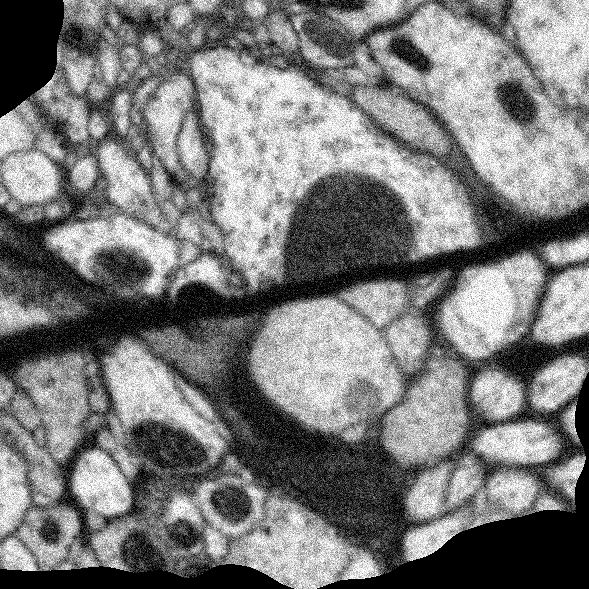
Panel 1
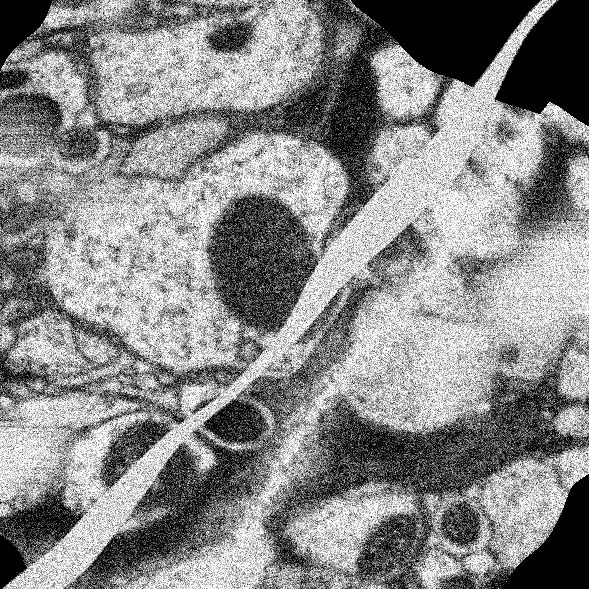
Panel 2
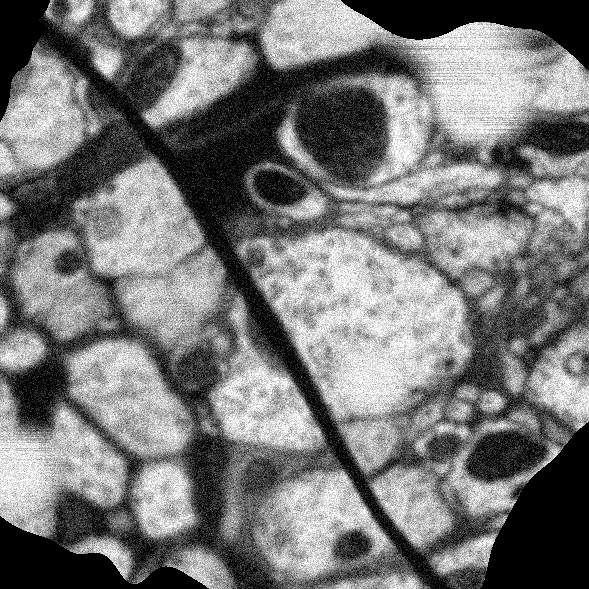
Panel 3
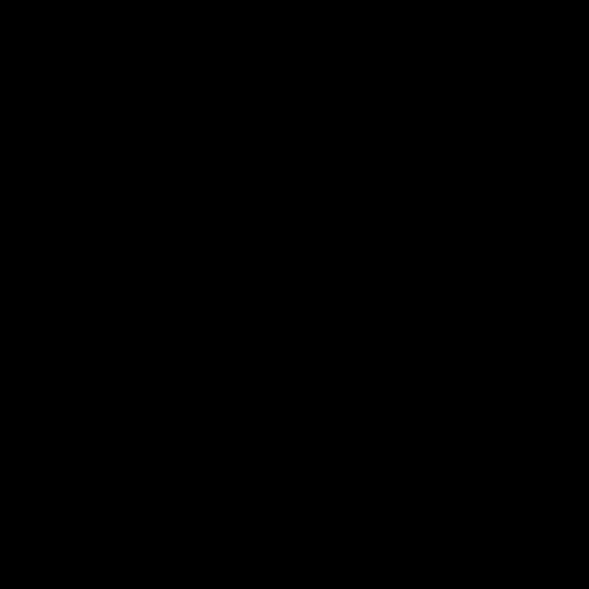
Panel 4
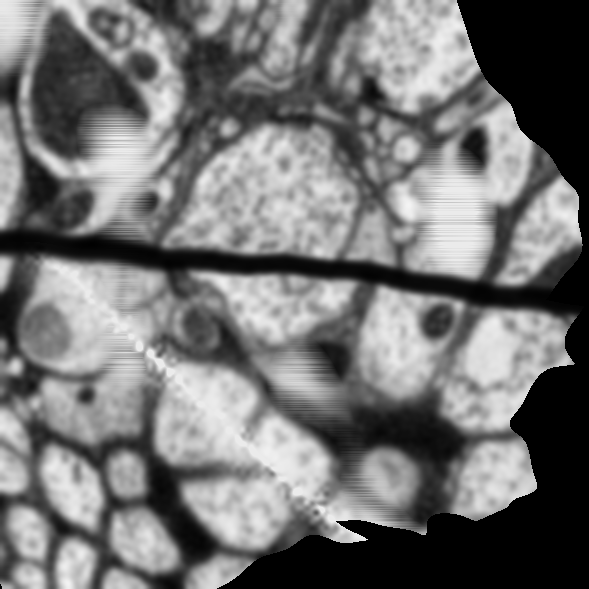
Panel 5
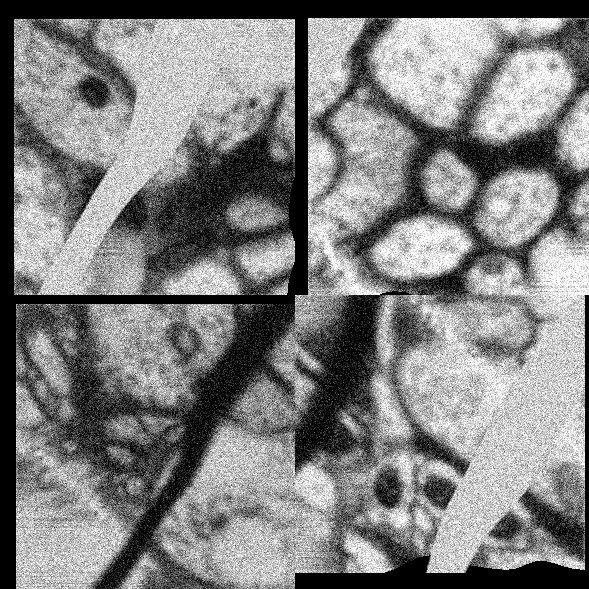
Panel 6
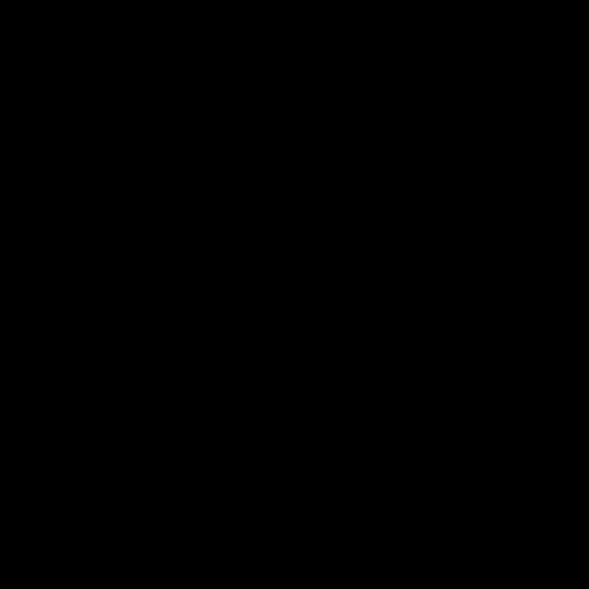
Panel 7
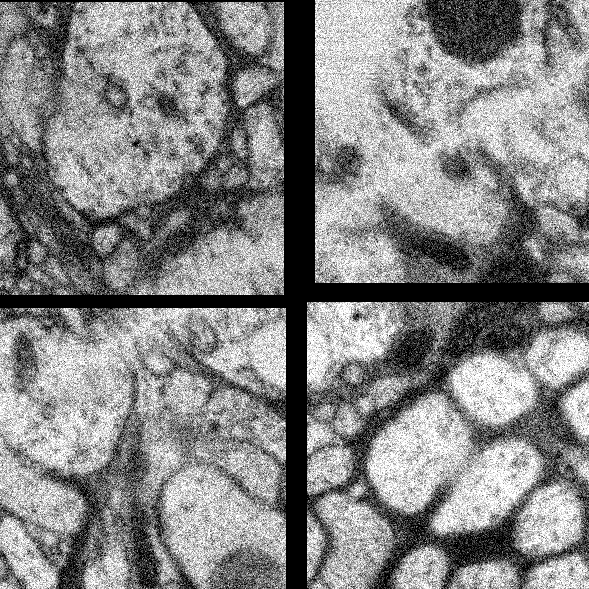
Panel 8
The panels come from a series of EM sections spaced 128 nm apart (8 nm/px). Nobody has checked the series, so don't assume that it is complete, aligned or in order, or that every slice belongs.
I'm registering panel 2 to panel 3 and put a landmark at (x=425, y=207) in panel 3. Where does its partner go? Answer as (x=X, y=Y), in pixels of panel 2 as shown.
(x=83, y=388)

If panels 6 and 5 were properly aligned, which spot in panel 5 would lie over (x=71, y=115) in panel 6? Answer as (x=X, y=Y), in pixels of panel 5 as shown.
(x=402, y=301)

